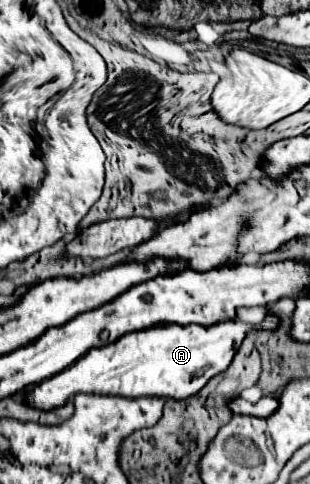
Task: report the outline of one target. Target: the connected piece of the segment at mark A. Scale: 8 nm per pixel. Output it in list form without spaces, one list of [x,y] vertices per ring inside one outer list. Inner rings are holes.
[[[266,312],[260,324],[246,324],[242,320],[226,320],[212,326],[156,326],[150,330],[130,332],[112,342],[110,346],[100,346],[88,350],[78,362],[66,370],[42,380],[24,394],[24,402],[36,410],[56,410],[64,406],[76,394],[106,394],[106,396],[124,396],[124,398],[172,398],[184,400],[194,396],[206,386],[206,382],[224,372],[234,354],[238,352],[242,340],[248,332],[256,330],[278,330],[280,318],[272,312]]]

